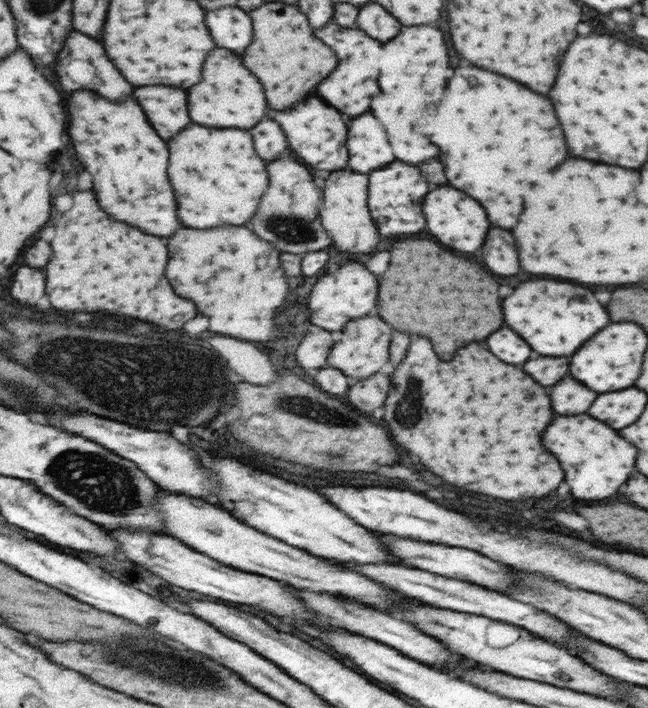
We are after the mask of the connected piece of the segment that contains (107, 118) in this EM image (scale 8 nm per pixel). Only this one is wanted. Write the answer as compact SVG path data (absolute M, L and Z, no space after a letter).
M83 90L69 100L71 138L79 160L95 176L99 202L115 220L127 222L153 236L173 236L183 228L175 190L169 180L169 148L155 132L137 100L113 104L107 98Z

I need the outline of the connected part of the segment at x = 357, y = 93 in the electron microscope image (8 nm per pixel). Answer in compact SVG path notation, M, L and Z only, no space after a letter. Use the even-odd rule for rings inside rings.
M367 4L367 8L361 8L359 10L359 14L357 14L357 28L359 30L343 30L343 28L339 28L339 26L335 26L333 22L327 22L321 30L317 30L319 32L319 40L323 40L323 44L327 44L333 52L335 52L335 56L339 56L339 72L335 72L335 76L327 76L327 80L323 80L323 84L319 84L319 96L323 96L323 100L327 100L327 104L331 104L333 108L339 108L339 112L343 112L345 116L349 116L349 118L355 118L355 116L359 116L359 114L363 114L363 112L367 112L369 110L369 102L371 102L371 98L365 98L365 96L361 96L361 88L367 88L367 86L363 86L365 84L365 80L367 78L371 78L371 76L375 76L377 72L375 72L375 68L377 68L377 58L379 58L379 42L389 42L393 36L397 36L397 32L399 32L399 22L395 20L395 18L391 18L379 4ZM363 32L367 32L367 36L371 36L371 38L367 38L367 36L363 36ZM341 48L343 48L343 64L341 64ZM363 58L369 58L369 64L363 64L365 60Z

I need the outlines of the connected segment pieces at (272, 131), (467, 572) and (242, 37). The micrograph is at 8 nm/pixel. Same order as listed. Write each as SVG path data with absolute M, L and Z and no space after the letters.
M271 120L255 124L251 128L251 136L255 136L255 148L259 148L259 156L263 156L263 160L267 160L267 162L281 158L283 152L287 150L283 132Z
M383 536L383 540L387 540L387 544L391 544L391 548L395 548L395 556L399 556L403 562L407 562L413 568L425 570L425 572L435 572L439 576L451 576L455 580L467 580L471 584L479 584L483 588L491 588L497 592L509 590L517 584L515 576L509 574L509 568L493 562L485 556L479 556L473 550L465 550L465 548L443 548L439 544L423 544L423 542L415 542L415 540L403 540L397 536Z
M221 8L207 14L211 34L221 48L243 54L251 46L251 16L239 8Z

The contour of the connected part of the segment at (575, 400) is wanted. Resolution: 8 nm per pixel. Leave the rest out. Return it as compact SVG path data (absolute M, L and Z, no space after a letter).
M561 378L555 386L551 386L551 404L555 404L555 412L559 412L561 416L587 412L595 396L595 392L581 386L573 378Z

